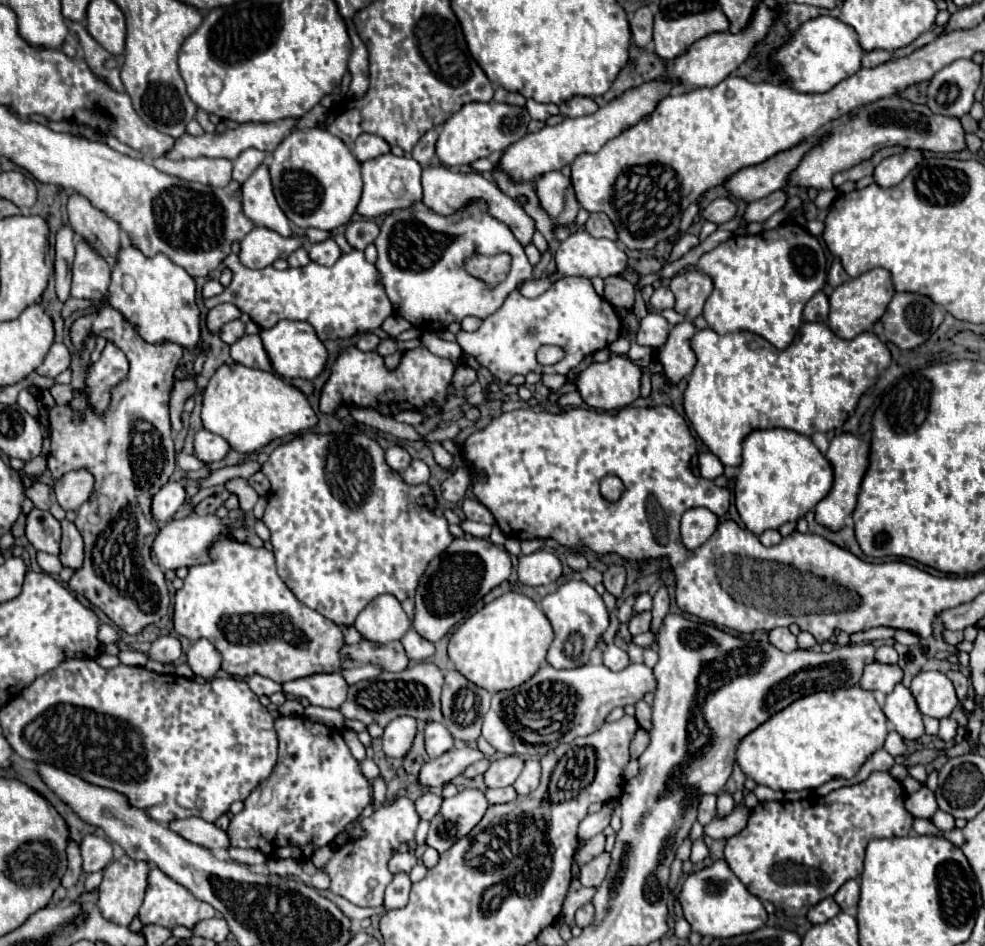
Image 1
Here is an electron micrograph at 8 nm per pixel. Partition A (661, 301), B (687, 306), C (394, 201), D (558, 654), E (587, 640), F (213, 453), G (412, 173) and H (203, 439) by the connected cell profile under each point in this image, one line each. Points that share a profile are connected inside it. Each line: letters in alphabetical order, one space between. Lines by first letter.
A
B
C G
D E
F H

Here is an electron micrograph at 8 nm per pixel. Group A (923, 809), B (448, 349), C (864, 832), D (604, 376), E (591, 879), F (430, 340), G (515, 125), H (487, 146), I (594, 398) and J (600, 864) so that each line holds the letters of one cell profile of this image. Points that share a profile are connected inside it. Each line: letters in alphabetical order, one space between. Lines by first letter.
A
B F
C
D I
E J
G H

